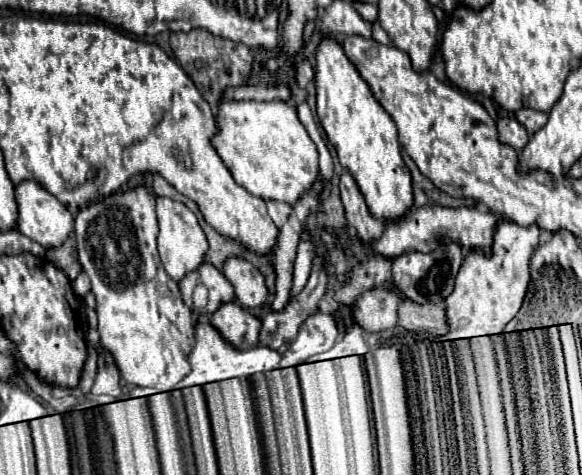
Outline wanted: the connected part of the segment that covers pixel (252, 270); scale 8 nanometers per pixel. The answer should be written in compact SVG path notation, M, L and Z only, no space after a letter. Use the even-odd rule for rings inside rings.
M229 257L225 261L223 275L233 285L235 295L243 307L253 309L253 307L259 307L265 303L267 287L265 287L263 275L249 261L239 259L239 257Z

